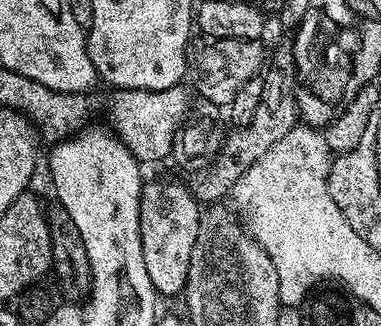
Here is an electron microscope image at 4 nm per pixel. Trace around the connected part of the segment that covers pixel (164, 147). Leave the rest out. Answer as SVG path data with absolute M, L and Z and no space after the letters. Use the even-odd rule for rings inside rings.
M181 84L168 90L120 90L113 93L116 95L108 102L111 129L137 162L160 162L171 155L176 133L184 129L194 106L193 95L190 90L188 95L186 87Z

